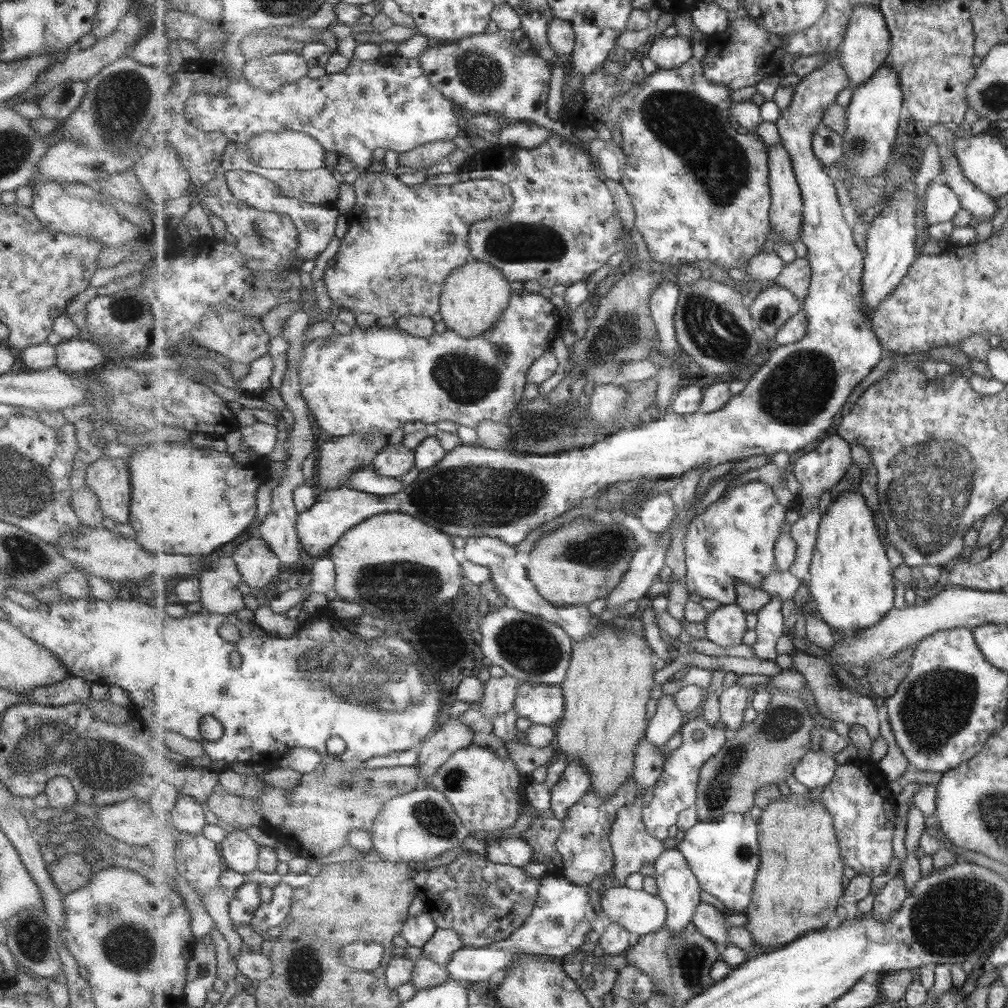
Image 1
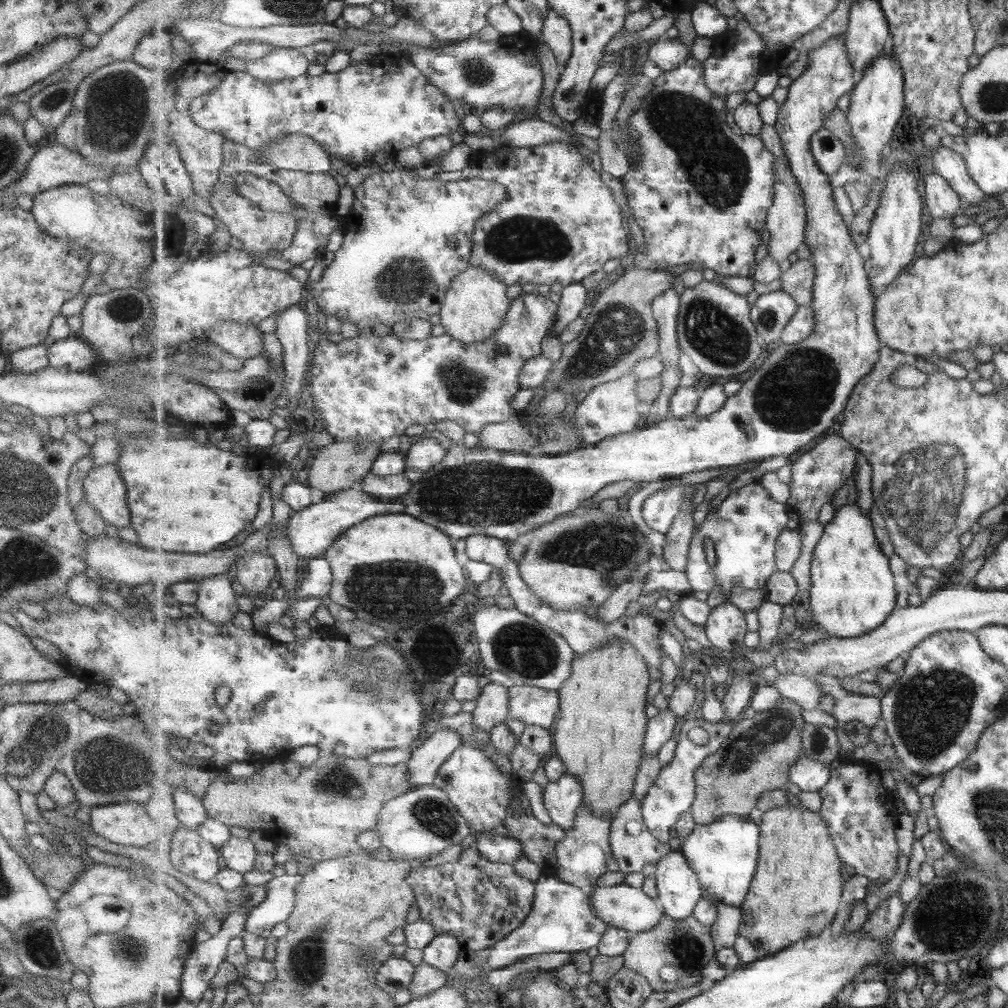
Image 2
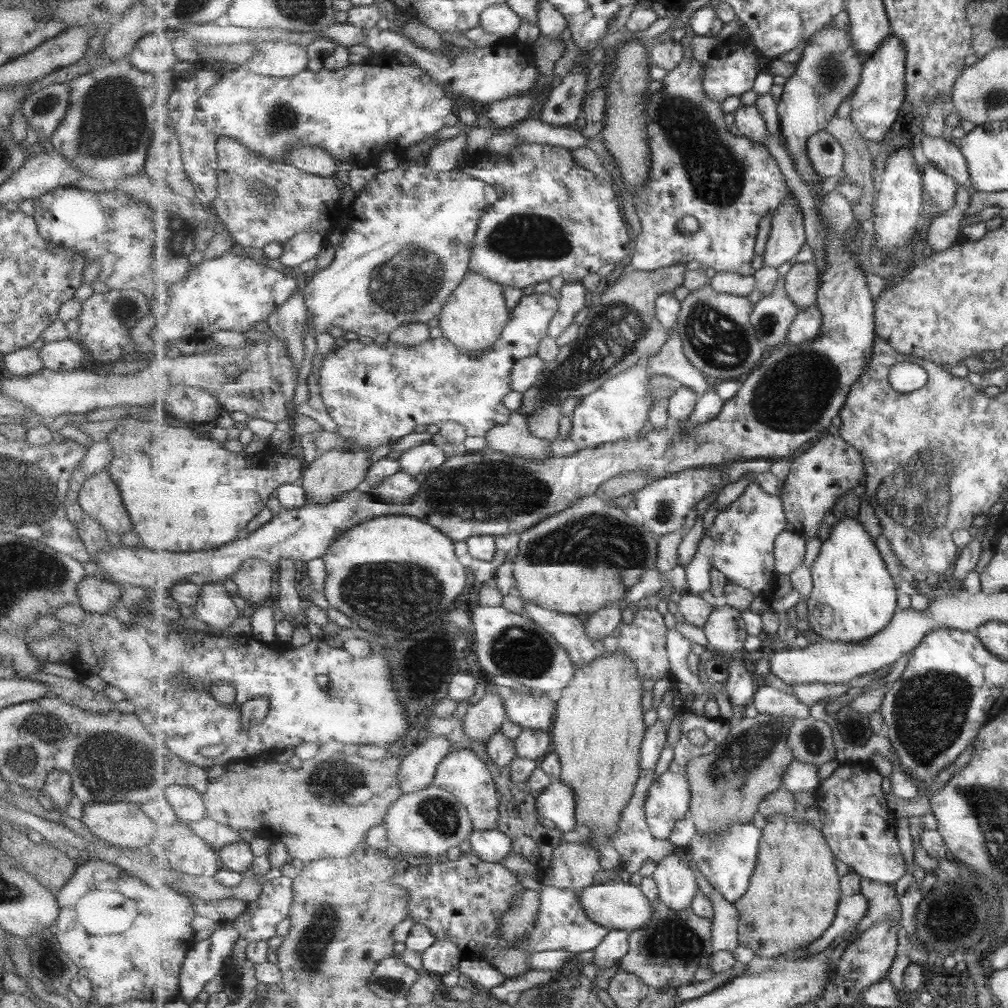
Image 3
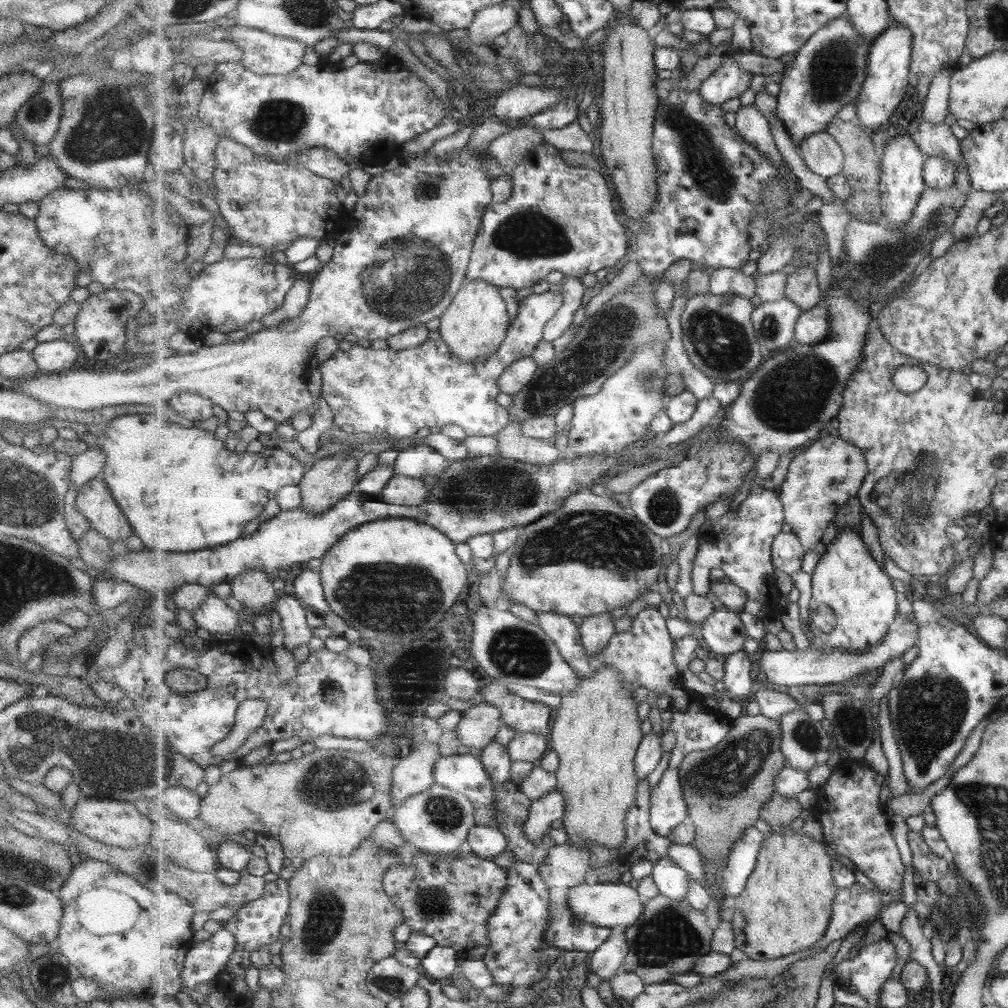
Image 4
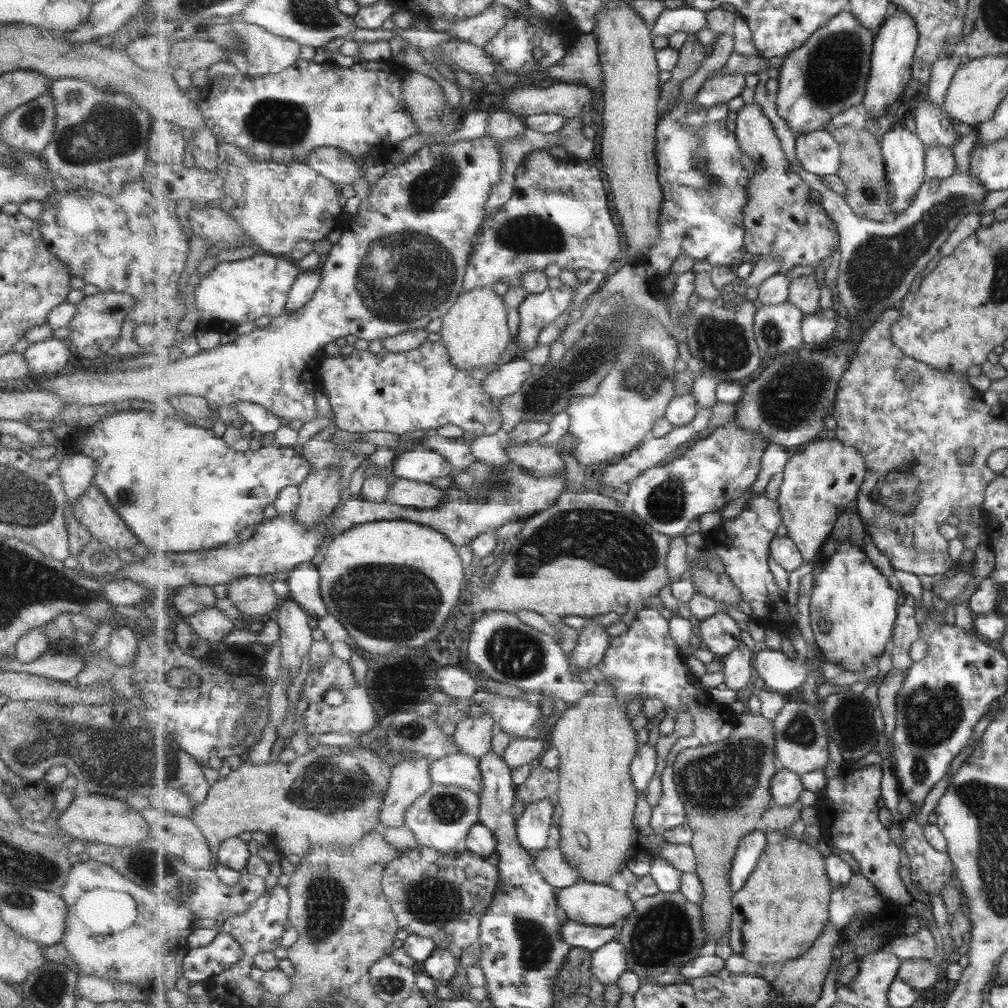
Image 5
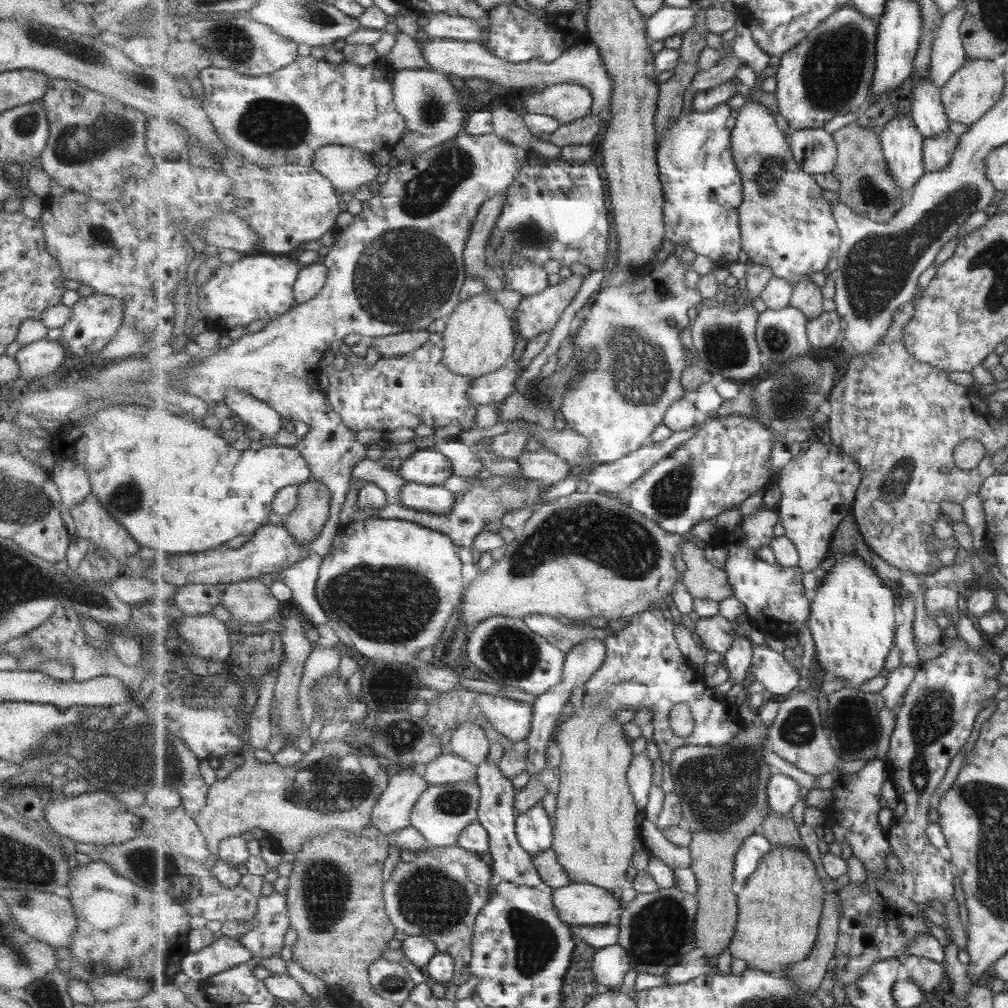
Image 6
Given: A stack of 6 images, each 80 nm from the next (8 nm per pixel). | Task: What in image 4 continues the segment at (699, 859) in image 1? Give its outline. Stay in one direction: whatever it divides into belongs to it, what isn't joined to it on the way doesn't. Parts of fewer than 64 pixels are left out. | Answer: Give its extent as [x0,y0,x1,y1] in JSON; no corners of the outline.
[719,827,765,897]

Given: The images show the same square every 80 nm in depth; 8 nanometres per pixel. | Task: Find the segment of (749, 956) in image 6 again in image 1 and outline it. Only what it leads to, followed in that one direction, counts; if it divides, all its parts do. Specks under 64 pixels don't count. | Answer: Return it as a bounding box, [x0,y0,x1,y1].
[744,794,846,952]

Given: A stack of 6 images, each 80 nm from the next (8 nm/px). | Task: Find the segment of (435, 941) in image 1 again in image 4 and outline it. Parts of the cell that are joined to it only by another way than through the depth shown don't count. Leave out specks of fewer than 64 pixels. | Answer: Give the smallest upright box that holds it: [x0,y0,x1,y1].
[420,945,458,979]

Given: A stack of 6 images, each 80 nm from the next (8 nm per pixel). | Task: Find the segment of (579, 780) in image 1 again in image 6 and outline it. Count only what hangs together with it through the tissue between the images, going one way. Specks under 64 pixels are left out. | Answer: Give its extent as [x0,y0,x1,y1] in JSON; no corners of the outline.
[516,803,554,857]

